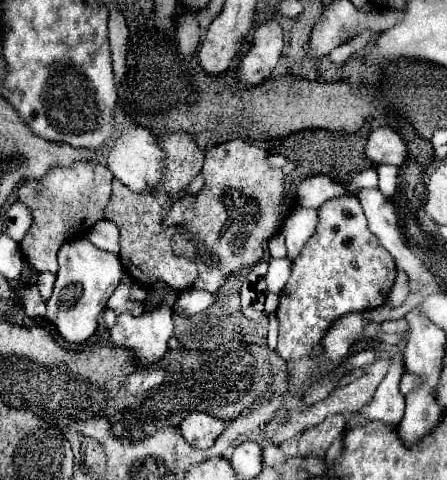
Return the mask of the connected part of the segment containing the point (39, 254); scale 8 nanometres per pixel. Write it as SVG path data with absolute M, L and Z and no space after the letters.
M80 161L72 167L52 167L42 179L28 181L28 193L20 193L20 203L24 203L32 213L32 225L24 239L20 241L20 249L24 259L38 271L58 271L56 253L68 239L82 237L96 221L102 219L104 207L110 199L110 183L112 173L102 163Z

